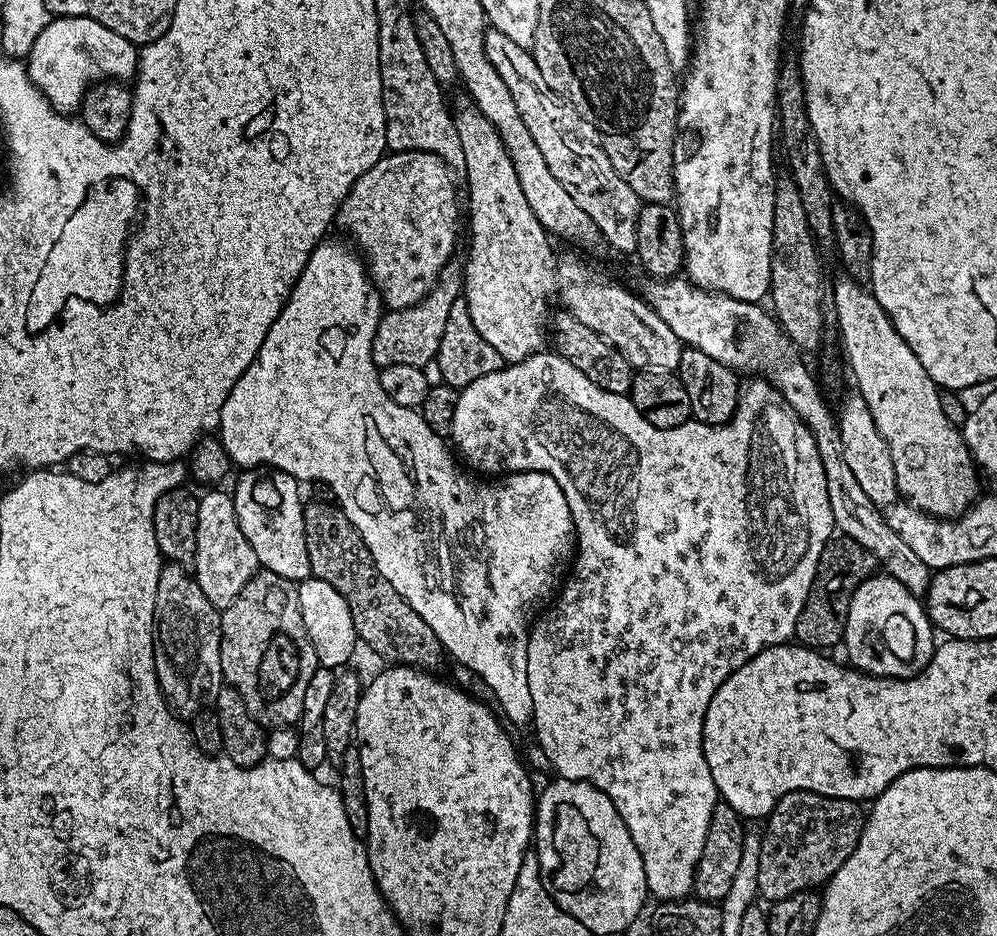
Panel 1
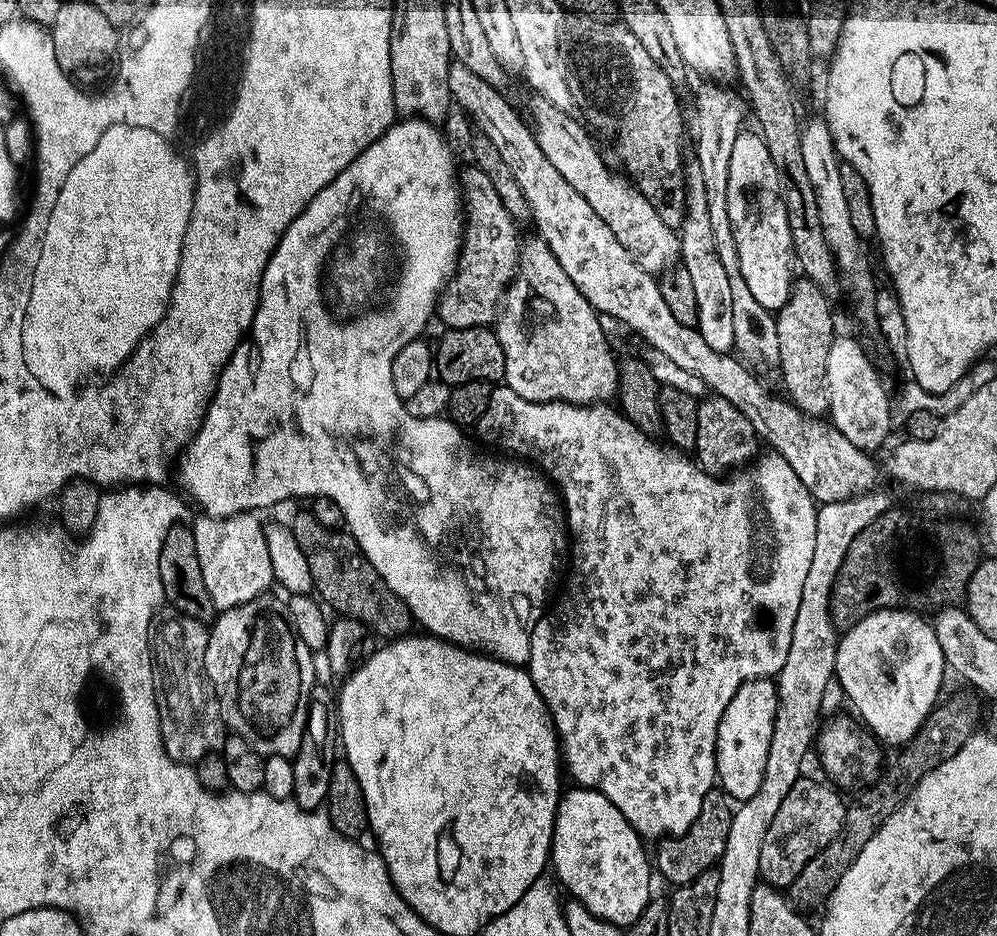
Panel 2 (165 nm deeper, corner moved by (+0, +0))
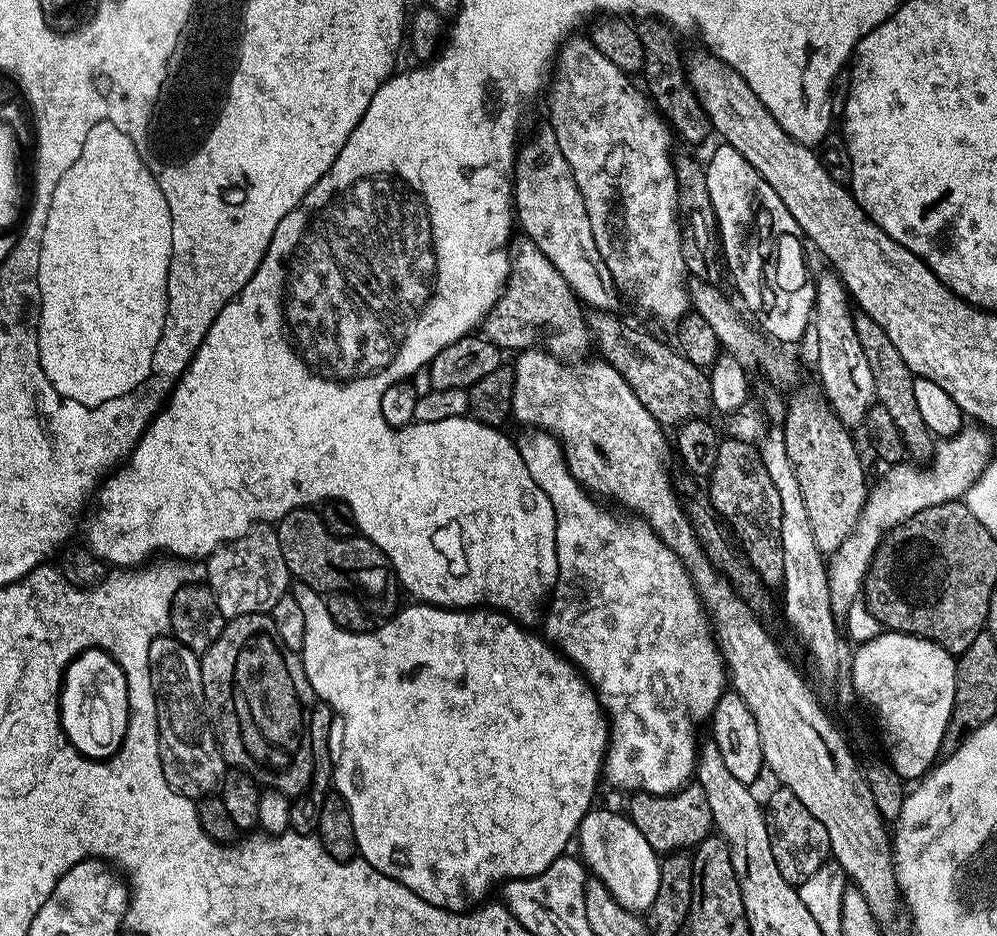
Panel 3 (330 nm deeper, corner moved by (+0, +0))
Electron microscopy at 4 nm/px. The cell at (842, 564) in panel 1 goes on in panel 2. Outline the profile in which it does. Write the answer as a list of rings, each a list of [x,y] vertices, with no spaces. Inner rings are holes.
[[[883,512],[850,542],[850,550],[846,550],[846,558],[832,588],[832,622],[837,629],[844,630],[880,608],[905,607],[924,614],[927,608],[939,610],[959,605],[965,599],[968,583],[981,559],[979,534],[960,520],[940,520],[935,524],[912,512]]]

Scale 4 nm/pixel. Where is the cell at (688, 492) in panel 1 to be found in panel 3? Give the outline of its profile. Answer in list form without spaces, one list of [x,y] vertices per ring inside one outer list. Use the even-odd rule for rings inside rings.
[[[528,430],[525,433],[525,436],[518,440],[522,462],[526,462],[526,470],[530,470],[530,478],[534,478],[534,482],[538,482],[538,486],[542,486],[546,498],[550,498],[550,506],[554,506],[554,514],[556,515],[558,578],[555,588],[550,593],[550,599],[547,601],[546,611],[542,616],[542,624],[544,620],[543,639],[557,649],[560,655],[565,656],[570,663],[576,665],[584,679],[591,684],[592,690],[604,710],[608,721],[609,749],[604,754],[603,779],[605,781],[608,779],[616,788],[625,788],[625,793],[628,794],[649,792],[655,796],[669,796],[689,783],[696,771],[698,739],[696,740],[695,734],[692,733],[692,716],[696,720],[707,721],[711,717],[712,711],[715,710],[716,703],[726,691],[726,665],[714,639],[710,621],[702,607],[700,596],[696,593],[696,588],[684,568],[684,563],[657,538],[655,532],[644,523],[643,519],[629,518],[627,515],[624,515],[625,517],[615,516],[610,509],[603,508],[600,505],[603,503],[595,495],[590,494],[587,488],[572,478],[564,461],[564,450],[555,436],[539,430]]]

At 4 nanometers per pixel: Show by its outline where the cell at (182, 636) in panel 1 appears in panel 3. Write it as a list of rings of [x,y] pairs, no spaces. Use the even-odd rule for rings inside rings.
[[[171,634],[153,639],[148,655],[152,669],[152,689],[158,714],[160,757],[166,782],[177,792],[196,802],[219,789],[226,771],[224,757],[216,747],[212,725],[206,722],[206,705],[200,656]]]

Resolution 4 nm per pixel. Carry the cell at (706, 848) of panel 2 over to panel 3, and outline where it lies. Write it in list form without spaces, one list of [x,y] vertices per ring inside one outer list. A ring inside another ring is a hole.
[[[695,782],[685,784],[683,788],[679,788],[669,796],[655,796],[649,792],[633,792],[627,799],[626,815],[628,819],[634,826],[638,826],[642,838],[646,838],[646,842],[650,842],[650,846],[657,854],[695,849],[696,845],[702,843],[713,831],[712,811],[710,810],[710,801],[706,799],[706,790],[702,790],[702,786]]]

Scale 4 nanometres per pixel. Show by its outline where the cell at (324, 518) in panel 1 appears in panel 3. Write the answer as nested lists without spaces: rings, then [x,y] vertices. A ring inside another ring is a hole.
[[[311,507],[296,508],[293,512],[288,512],[275,525],[274,531],[282,546],[282,558],[286,558],[289,573],[299,583],[310,586],[321,594],[351,592],[367,601],[369,613],[377,617],[380,615],[380,618],[391,617],[401,607],[402,589],[392,571],[392,563],[366,537],[359,534],[330,534],[321,513]]]

